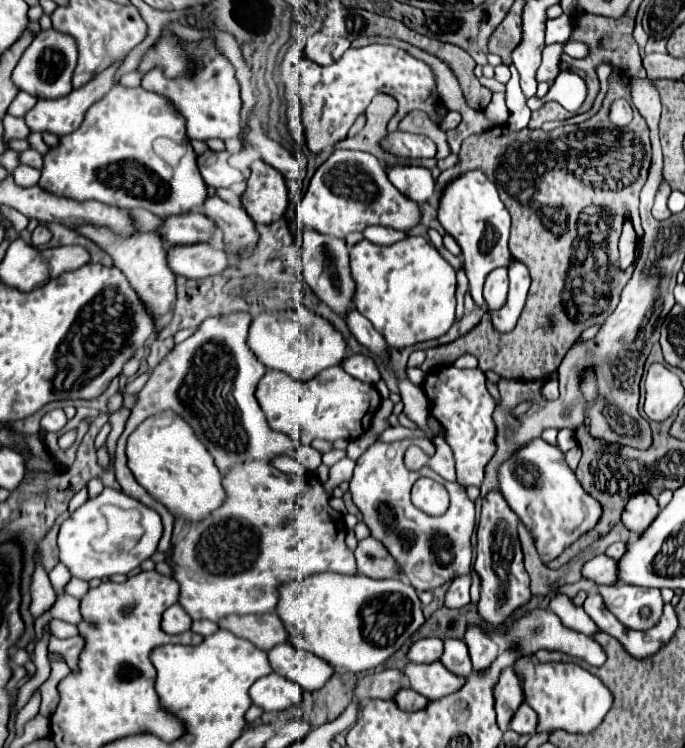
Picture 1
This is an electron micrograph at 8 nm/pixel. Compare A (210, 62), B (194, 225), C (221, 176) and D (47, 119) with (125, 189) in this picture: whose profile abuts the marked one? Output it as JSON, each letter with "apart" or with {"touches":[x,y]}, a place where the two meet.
{"A":{"touches":[171,104]},"B":{"touches":[179,213]},"C":{"touches":[199,171]},"D":{"touches":[87,110]}}

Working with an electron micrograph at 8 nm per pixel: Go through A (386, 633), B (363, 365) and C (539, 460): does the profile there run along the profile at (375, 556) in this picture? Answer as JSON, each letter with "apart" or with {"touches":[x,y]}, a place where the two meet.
{"A":{"touches":[377,578]},"B":"apart","C":"apart"}

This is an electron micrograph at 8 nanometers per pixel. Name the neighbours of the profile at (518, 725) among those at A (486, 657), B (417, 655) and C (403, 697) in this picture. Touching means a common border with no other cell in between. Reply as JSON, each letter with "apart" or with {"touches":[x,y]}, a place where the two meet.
{"A":"apart","B":"apart","C":"apart"}

